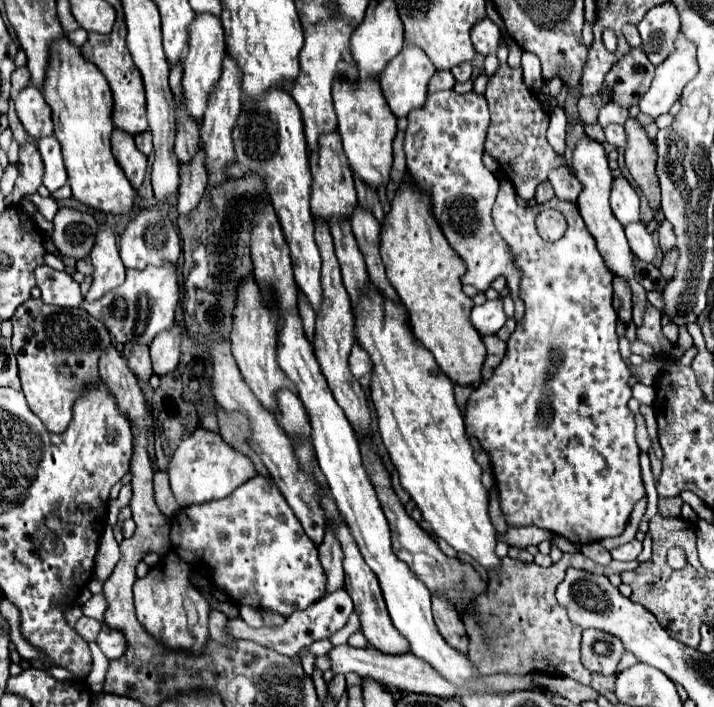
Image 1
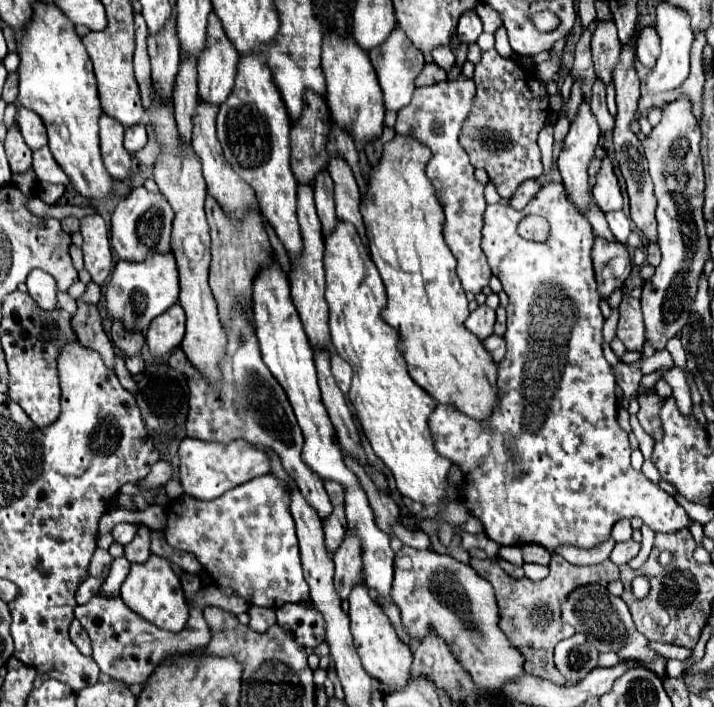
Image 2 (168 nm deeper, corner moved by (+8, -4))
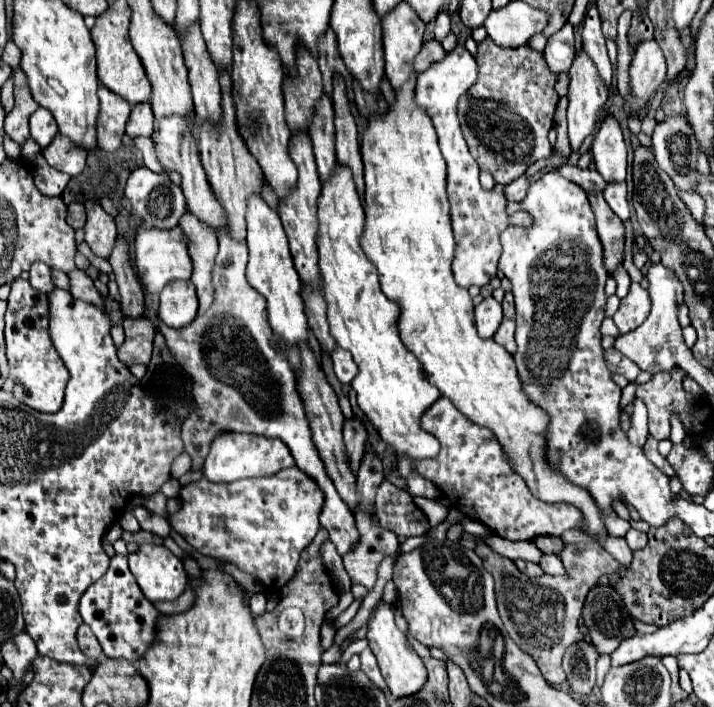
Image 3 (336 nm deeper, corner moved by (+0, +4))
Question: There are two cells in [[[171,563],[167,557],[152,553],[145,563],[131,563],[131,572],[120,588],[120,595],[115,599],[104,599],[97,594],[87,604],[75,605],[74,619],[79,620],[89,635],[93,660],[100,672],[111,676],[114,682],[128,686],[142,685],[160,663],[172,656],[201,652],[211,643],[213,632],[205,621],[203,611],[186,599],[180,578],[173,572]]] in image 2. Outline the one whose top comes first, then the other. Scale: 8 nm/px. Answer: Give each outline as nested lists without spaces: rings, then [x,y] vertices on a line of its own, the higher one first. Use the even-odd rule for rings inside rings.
[[[150,554],[145,563],[131,563],[131,572],[120,588],[120,599],[128,609],[160,631],[178,633],[187,627],[191,604],[186,599],[180,578],[167,557]]]
[[[94,595],[87,604],[75,605],[74,619],[79,620],[87,631],[92,644],[92,658],[99,666],[100,672],[108,674],[114,682],[128,686],[144,684],[160,663],[172,656],[184,653],[201,652],[211,643],[213,632],[205,621],[202,609],[191,605],[187,627],[182,632],[160,631],[155,625],[146,623],[124,605],[122,599],[104,599]]]

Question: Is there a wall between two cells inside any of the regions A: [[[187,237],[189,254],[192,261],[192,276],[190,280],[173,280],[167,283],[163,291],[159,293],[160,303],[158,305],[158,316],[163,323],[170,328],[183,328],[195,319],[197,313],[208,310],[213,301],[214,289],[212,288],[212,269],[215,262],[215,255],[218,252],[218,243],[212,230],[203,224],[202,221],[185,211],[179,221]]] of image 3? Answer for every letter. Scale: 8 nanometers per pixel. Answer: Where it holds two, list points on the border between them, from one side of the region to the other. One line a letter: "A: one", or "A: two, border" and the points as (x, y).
A: two, border (191, 279), (190, 281), (194, 285), (197, 297), (198, 312)

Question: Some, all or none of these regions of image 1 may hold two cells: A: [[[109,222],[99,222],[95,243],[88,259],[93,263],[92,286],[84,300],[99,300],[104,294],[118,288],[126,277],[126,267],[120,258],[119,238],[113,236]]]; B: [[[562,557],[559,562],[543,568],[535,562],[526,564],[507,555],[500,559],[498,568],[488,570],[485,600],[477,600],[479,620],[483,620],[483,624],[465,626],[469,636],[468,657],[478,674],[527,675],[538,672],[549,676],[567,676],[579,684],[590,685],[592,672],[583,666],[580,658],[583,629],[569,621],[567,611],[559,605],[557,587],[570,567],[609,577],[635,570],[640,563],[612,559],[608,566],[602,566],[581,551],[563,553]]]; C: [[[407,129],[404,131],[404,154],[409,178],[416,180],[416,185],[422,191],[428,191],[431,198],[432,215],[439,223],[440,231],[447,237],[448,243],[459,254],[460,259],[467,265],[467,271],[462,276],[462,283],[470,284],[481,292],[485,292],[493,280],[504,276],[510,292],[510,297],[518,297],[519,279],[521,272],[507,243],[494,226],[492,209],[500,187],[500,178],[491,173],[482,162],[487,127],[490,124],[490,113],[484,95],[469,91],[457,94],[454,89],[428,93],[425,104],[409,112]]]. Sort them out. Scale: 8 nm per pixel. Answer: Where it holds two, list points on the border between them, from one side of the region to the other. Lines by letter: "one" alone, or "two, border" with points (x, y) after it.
A: one
B: one
C: one

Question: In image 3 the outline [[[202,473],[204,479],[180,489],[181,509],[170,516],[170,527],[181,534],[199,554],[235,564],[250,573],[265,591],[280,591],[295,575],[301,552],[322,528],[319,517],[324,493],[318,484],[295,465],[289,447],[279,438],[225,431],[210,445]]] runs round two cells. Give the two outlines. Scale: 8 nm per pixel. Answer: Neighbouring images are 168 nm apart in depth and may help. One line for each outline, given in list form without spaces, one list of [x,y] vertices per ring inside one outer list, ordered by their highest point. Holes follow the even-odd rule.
[[[225,431],[216,436],[210,445],[202,473],[211,482],[230,483],[242,479],[267,477],[295,465],[289,447],[279,438]]]
[[[296,465],[267,477],[216,483],[207,479],[191,482],[180,489],[181,509],[170,516],[170,527],[181,534],[199,554],[235,564],[250,573],[265,591],[280,591],[295,575],[301,552],[322,528],[319,517],[324,493],[318,484]]]

